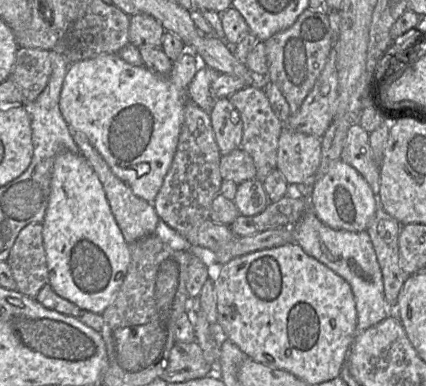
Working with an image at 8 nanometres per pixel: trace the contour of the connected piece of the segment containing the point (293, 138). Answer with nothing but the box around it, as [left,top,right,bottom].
[276,125,321,185]

